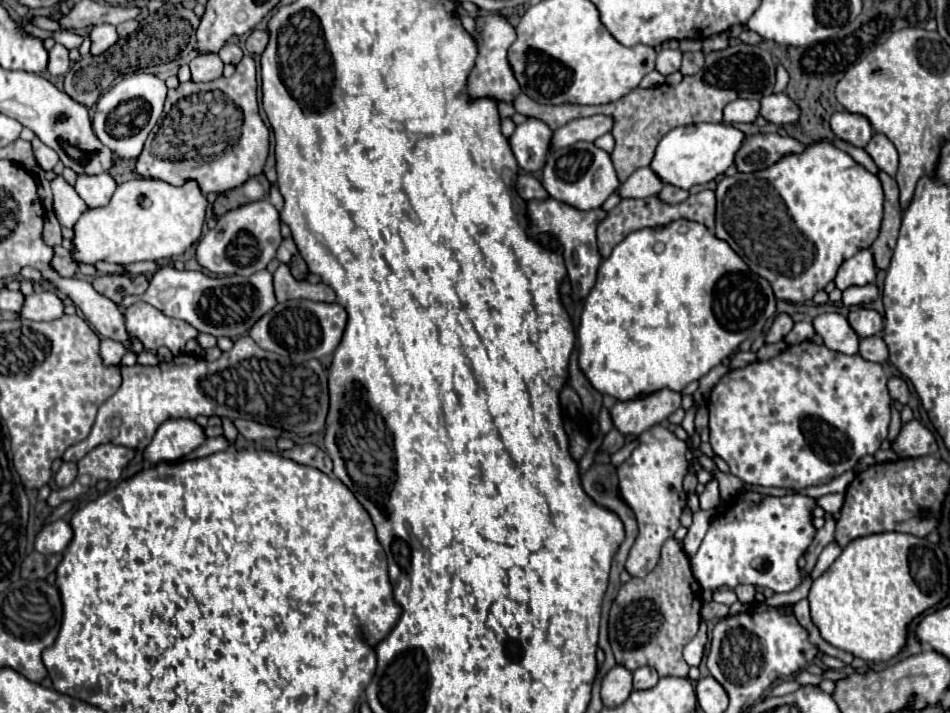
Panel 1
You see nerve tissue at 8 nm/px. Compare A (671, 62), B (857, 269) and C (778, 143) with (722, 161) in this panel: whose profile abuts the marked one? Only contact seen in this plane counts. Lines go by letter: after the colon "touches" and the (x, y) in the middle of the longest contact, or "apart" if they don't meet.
A: apart
B: apart
C: touches (738, 149)

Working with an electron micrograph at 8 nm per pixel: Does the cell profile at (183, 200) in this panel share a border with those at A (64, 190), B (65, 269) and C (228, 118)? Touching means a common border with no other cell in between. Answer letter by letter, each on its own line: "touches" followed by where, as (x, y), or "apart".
A: touches (79, 218)
B: touches (73, 258)
C: touches (178, 185)

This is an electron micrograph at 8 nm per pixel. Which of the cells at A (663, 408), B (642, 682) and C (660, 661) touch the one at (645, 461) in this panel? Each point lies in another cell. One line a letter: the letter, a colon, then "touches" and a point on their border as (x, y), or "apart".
A: touches (651, 427)
B: apart
C: touches (657, 562)

